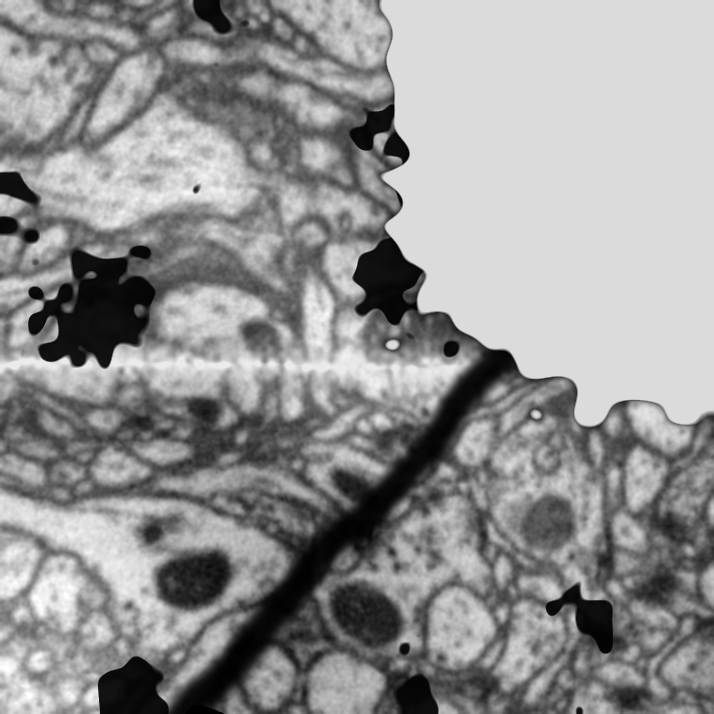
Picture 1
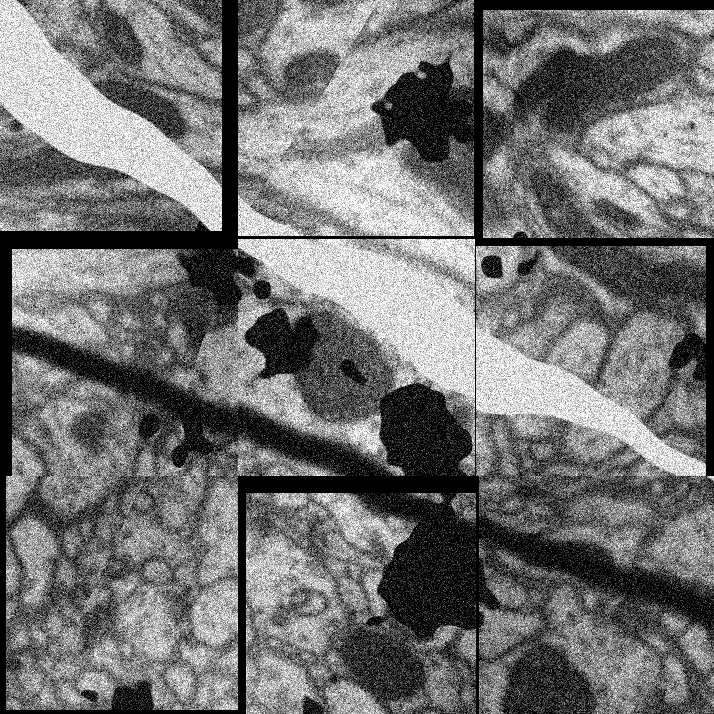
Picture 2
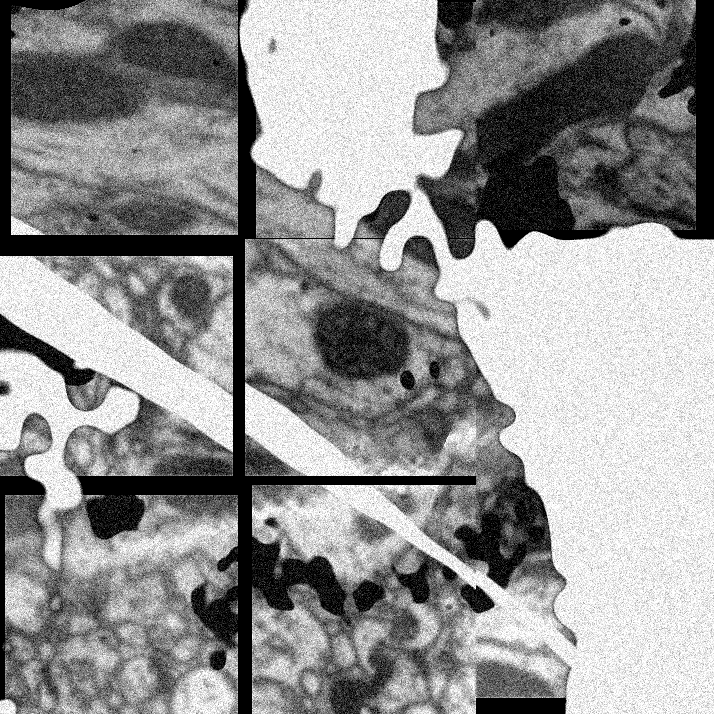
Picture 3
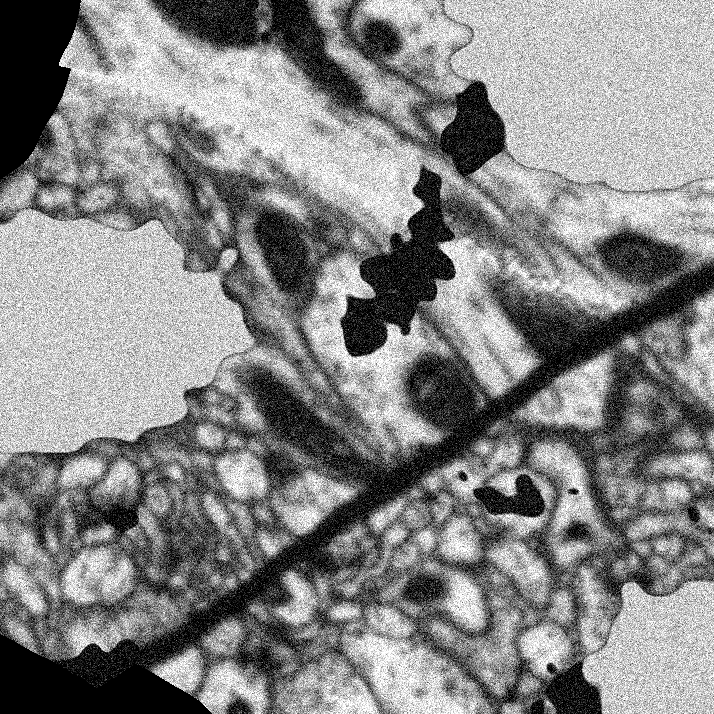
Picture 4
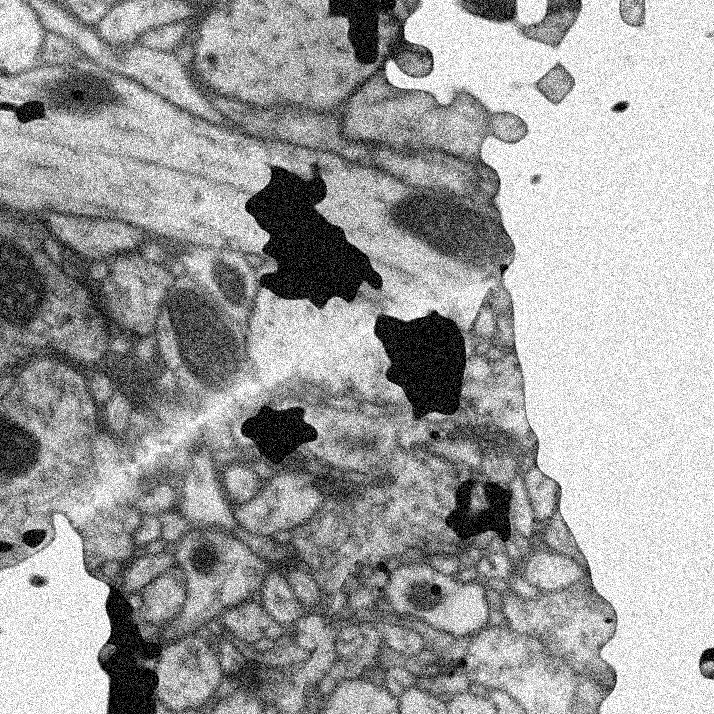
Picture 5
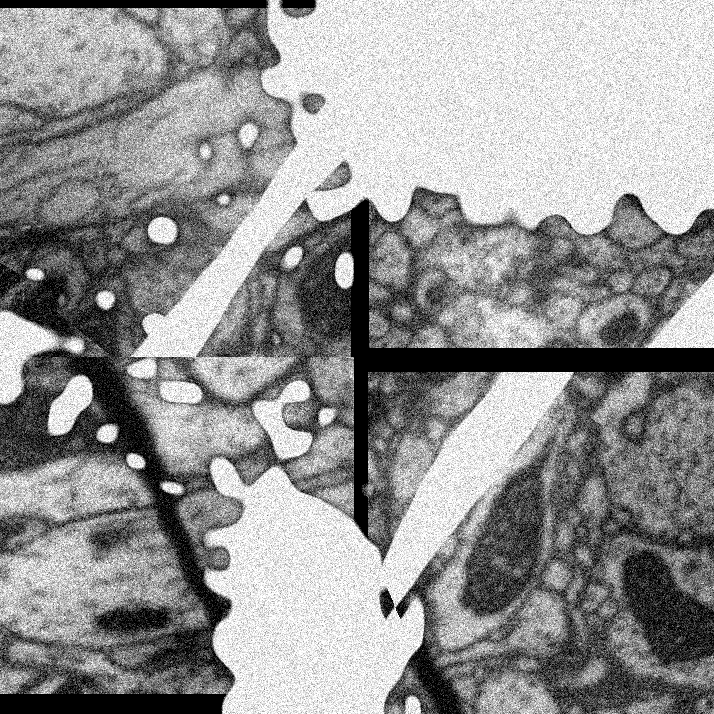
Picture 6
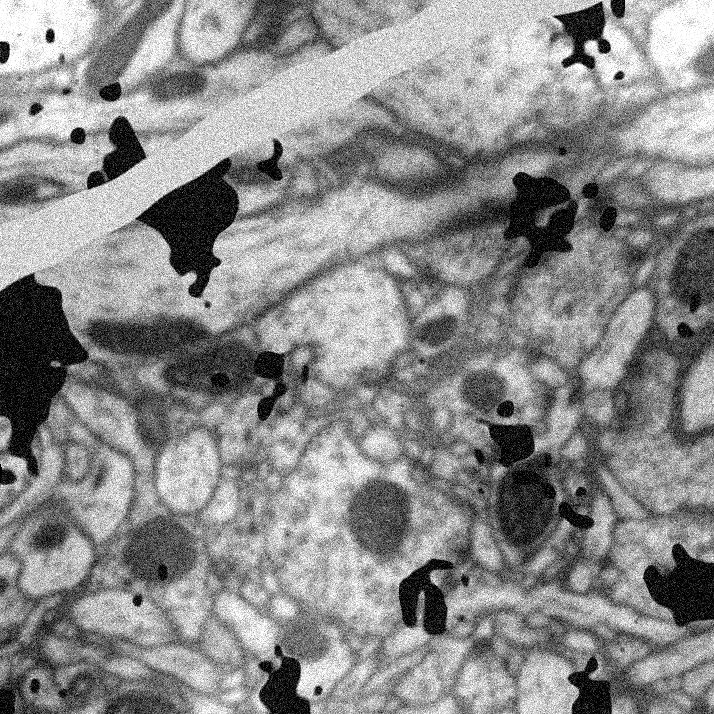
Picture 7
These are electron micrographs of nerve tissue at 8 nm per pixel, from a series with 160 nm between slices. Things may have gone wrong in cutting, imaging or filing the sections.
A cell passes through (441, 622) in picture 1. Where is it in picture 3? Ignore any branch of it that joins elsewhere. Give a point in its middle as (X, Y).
(205, 696)

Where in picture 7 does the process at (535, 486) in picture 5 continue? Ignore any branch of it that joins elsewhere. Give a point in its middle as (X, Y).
(314, 659)

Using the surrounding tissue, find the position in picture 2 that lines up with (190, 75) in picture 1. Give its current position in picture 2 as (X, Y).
(574, 61)

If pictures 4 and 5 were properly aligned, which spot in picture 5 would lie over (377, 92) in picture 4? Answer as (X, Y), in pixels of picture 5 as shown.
(262, 125)

